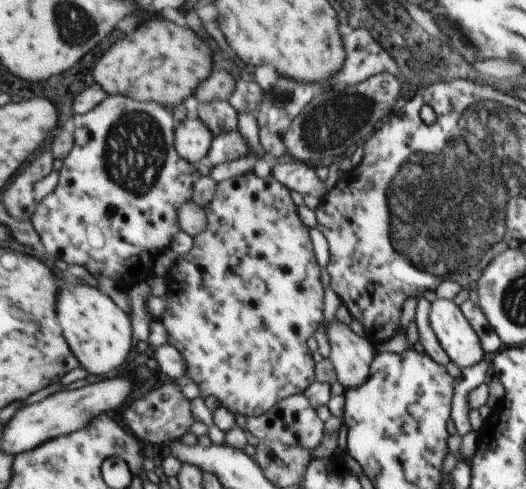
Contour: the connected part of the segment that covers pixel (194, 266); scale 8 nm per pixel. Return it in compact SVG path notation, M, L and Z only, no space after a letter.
M252 172L229 179L227 182L217 183L216 195L213 200L205 206L209 217L208 229L194 238L192 249L182 255L178 255L174 267L170 269L165 278L168 307L160 321L168 333L168 343L177 347L186 358L189 368L187 371L198 387L200 395L204 398L213 395L220 405L226 407L232 413L240 413L244 417L259 416L270 411L279 401L287 397L304 394L314 382L314 357L308 347L308 339L318 331L324 321L324 285L322 285L322 269L316 259L314 243L310 237L310 228L303 222L299 214L299 207L294 201L291 189L286 187L274 174L270 173L265 178L260 178Z

